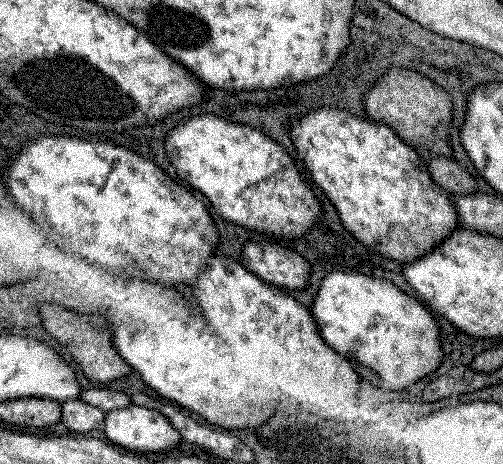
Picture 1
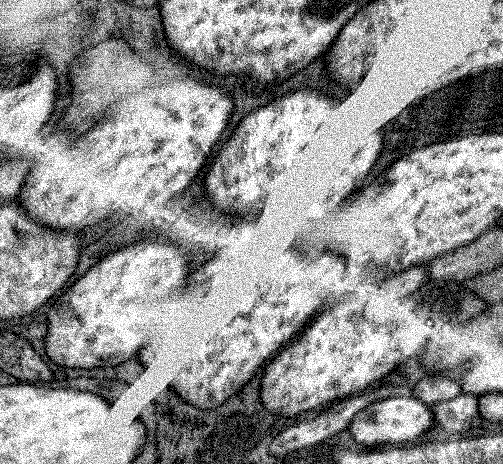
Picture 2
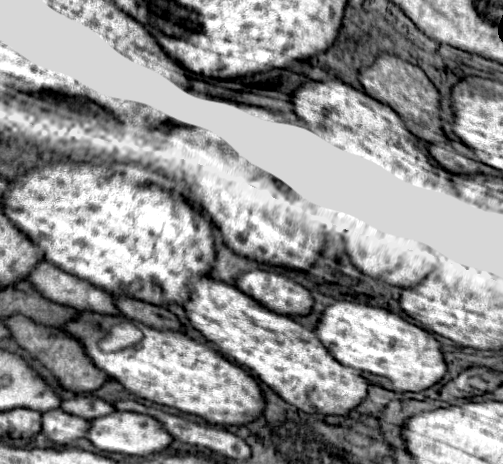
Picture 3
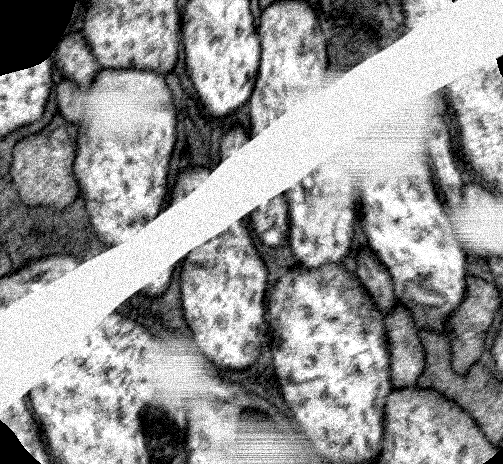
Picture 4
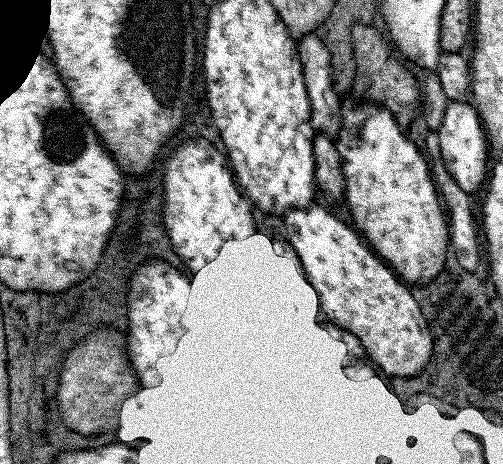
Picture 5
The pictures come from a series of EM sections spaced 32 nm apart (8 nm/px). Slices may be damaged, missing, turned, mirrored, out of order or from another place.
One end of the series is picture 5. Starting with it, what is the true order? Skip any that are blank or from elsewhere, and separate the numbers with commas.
5, 1, 4, 3, 2

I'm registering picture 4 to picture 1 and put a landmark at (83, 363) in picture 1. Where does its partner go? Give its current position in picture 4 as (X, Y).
(490, 309)

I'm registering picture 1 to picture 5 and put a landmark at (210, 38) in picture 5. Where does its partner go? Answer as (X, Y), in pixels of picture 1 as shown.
(74, 146)

